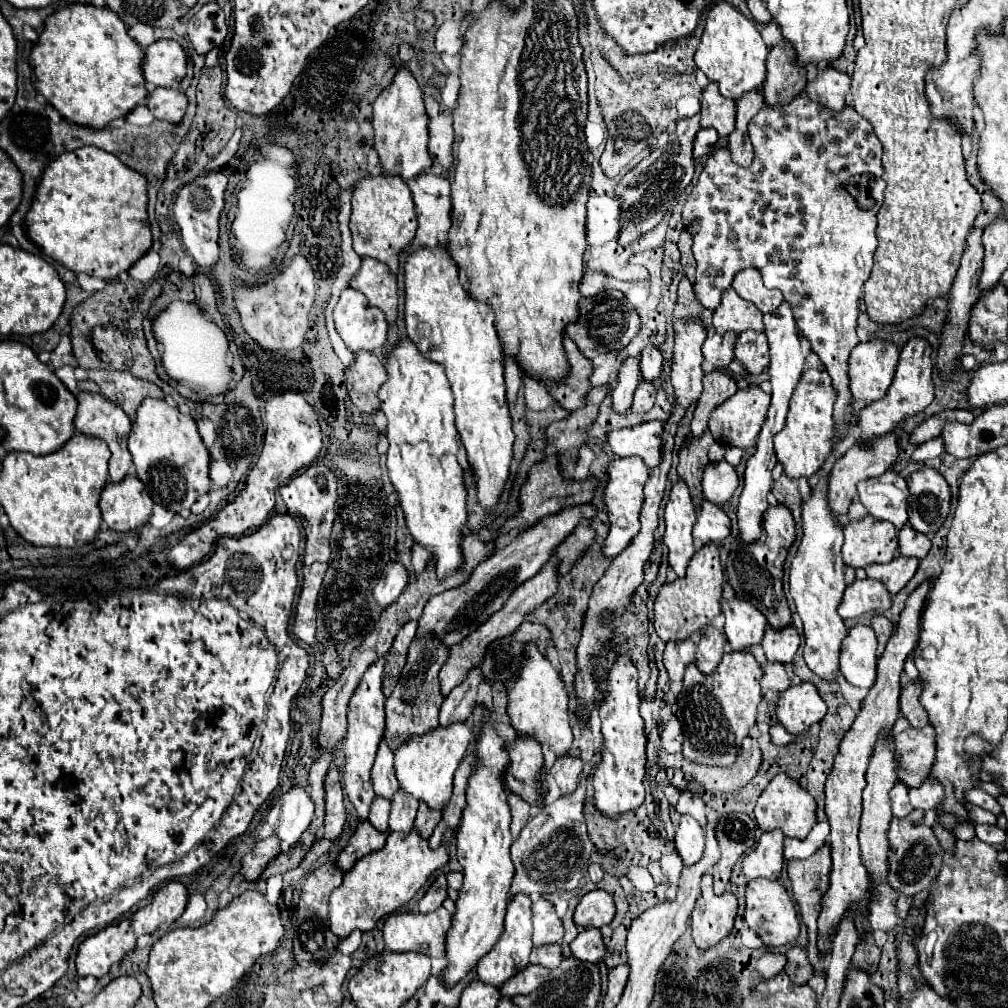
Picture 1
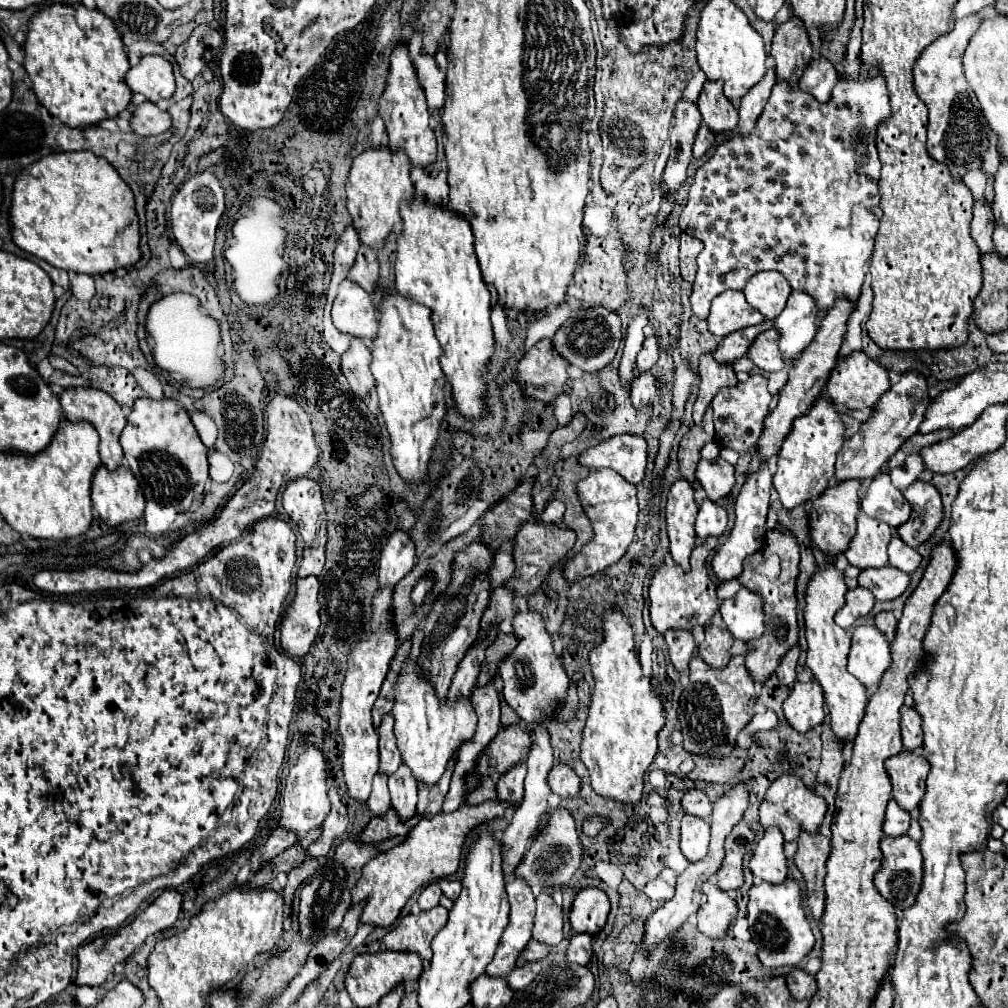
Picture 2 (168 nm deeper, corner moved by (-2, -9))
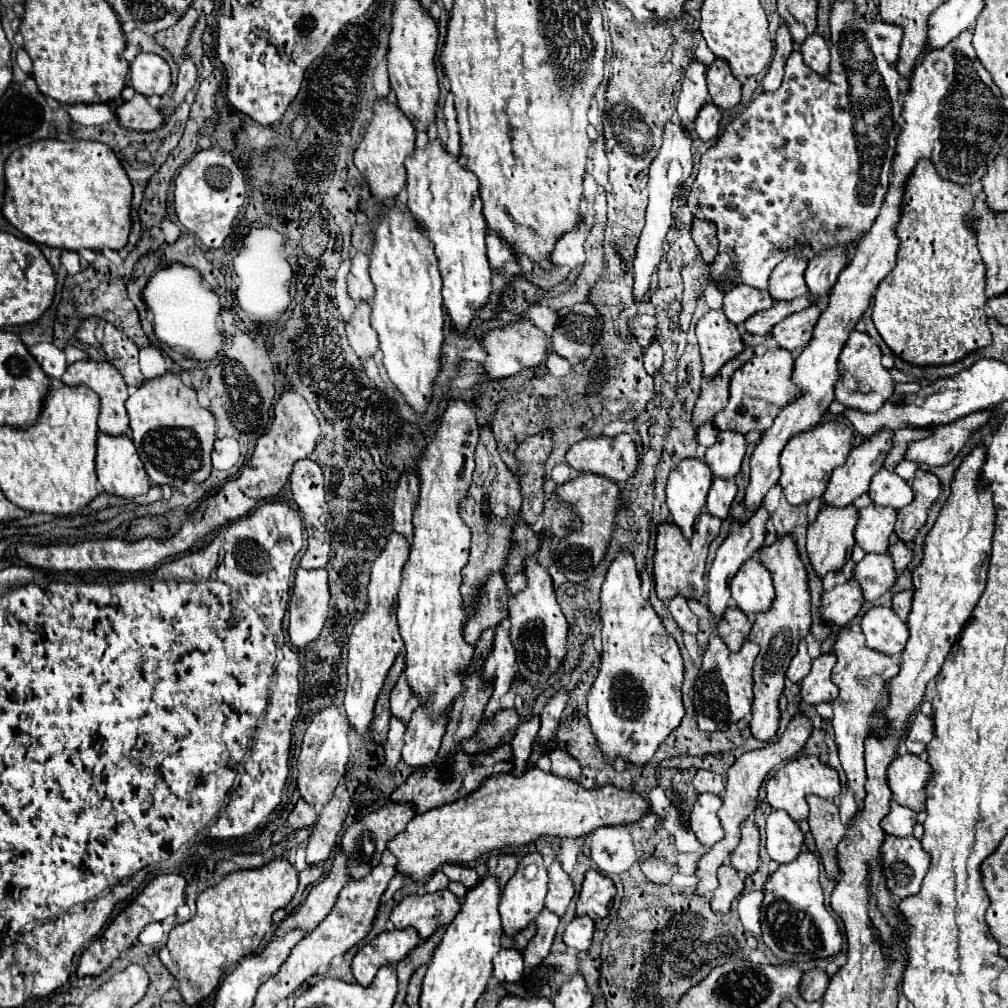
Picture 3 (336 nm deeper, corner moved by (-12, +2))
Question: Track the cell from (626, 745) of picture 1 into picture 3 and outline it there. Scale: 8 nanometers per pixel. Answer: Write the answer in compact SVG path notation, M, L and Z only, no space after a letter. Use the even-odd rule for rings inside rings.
M621 548L621 552L611 562L603 588L601 588L601 608L599 608L601 624L603 624L603 652L599 674L589 688L587 694L587 718L591 722L593 734L599 740L601 752L607 758L621 756L627 762L643 766L653 758L659 744L675 730L685 714L681 702L681 682L683 682L683 660L675 638L665 630L661 618L649 604L649 600L641 594L641 580L637 572L637 564L629 548Z

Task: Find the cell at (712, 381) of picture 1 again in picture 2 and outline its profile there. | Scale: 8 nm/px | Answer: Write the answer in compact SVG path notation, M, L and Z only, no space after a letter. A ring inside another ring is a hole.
M713 355L699 357L699 377L701 377L699 395L693 405L693 421L695 423L703 421L703 415L707 411L711 399L715 397L715 393L719 393L719 389L737 385L737 377L733 373L733 367L717 363L713 359Z

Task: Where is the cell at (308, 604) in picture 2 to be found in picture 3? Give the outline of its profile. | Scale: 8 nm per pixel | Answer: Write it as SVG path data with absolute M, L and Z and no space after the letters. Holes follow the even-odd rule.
M297 568L289 612L289 640L293 646L305 648L319 638L321 628L329 618L327 570Z

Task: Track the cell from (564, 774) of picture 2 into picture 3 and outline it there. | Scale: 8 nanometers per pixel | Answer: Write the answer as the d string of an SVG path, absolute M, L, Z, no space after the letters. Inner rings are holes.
M551 750L549 752L549 760L551 760L551 770L555 776L563 776L569 780L579 780L581 776L581 766L579 762L565 750Z

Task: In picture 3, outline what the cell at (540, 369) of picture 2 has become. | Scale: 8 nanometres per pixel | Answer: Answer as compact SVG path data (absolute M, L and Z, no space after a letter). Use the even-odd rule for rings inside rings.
M521 318L517 322L511 322L511 324L501 326L501 328L493 328L487 334L483 334L481 346L485 348L487 358L485 358L485 362L481 362L481 366L483 366L485 374L489 374L491 378L513 376L513 374L521 372L523 368L539 366L547 358L547 344L549 344L547 334L541 332L527 318Z

